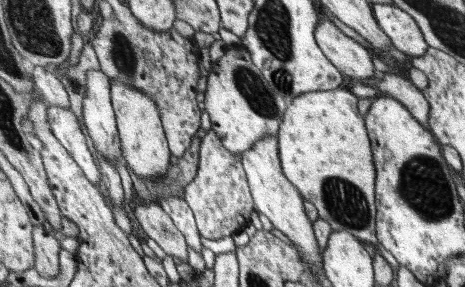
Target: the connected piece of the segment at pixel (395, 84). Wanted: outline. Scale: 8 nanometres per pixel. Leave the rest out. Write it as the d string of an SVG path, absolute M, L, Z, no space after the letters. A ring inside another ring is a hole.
M383 73L383 78L375 87L380 95L388 95L397 98L407 110L426 128L428 119L428 101L422 91L416 88L407 76L396 73Z

